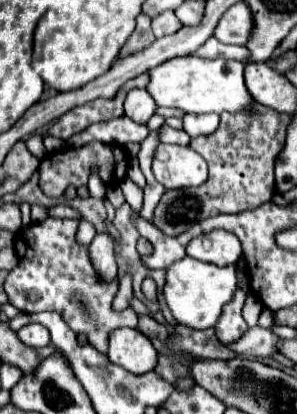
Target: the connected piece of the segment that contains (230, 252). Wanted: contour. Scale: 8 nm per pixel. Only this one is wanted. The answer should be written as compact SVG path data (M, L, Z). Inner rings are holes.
M215 229L203 237L195 237L187 245L187 255L199 261L207 261L213 265L237 265L241 257L239 239L223 229Z

